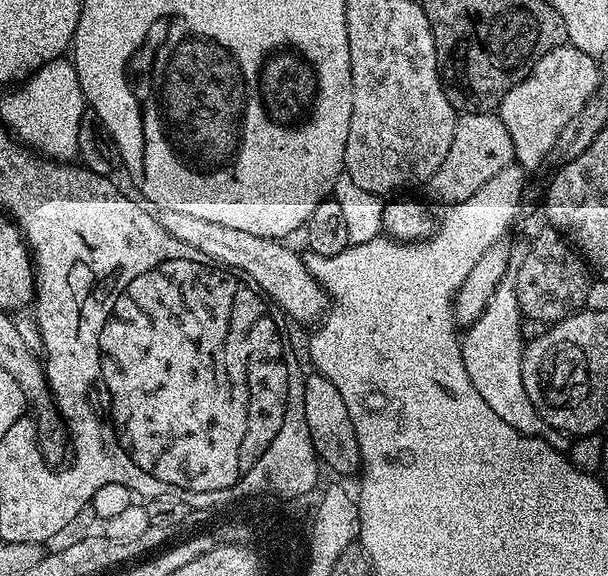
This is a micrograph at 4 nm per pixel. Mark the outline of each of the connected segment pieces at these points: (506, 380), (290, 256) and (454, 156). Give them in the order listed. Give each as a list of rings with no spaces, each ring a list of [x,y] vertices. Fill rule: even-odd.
[[[502,282],[496,288],[494,298],[486,306],[486,310],[472,324],[467,325],[462,336],[460,353],[466,366],[466,374],[470,374],[470,382],[474,382],[474,390],[482,394],[486,406],[502,418],[514,430],[523,436],[546,442],[554,450],[568,454],[572,450],[573,437],[554,430],[541,418],[538,410],[530,402],[526,390],[522,386],[522,354],[526,336],[520,333],[520,320],[522,313],[520,303],[516,297],[515,287],[511,283]]]
[[[178,210],[161,211],[158,219],[171,236],[178,238],[178,242],[186,242],[186,246],[202,250],[206,258],[222,267],[250,277],[285,317],[293,316],[300,324],[315,325],[329,311],[328,293],[312,277],[305,259],[300,258],[294,249],[287,248],[287,243],[258,234],[246,234],[246,230],[233,230],[231,226],[218,226],[218,222],[206,222],[204,218],[181,214]]]
[[[490,112],[461,115],[456,122],[454,142],[450,142],[450,150],[446,158],[442,158],[442,166],[438,166],[438,170],[434,170],[429,178],[426,191],[443,206],[466,202],[470,194],[486,186],[486,182],[490,182],[498,170],[508,167],[513,160],[512,139],[499,115]]]

